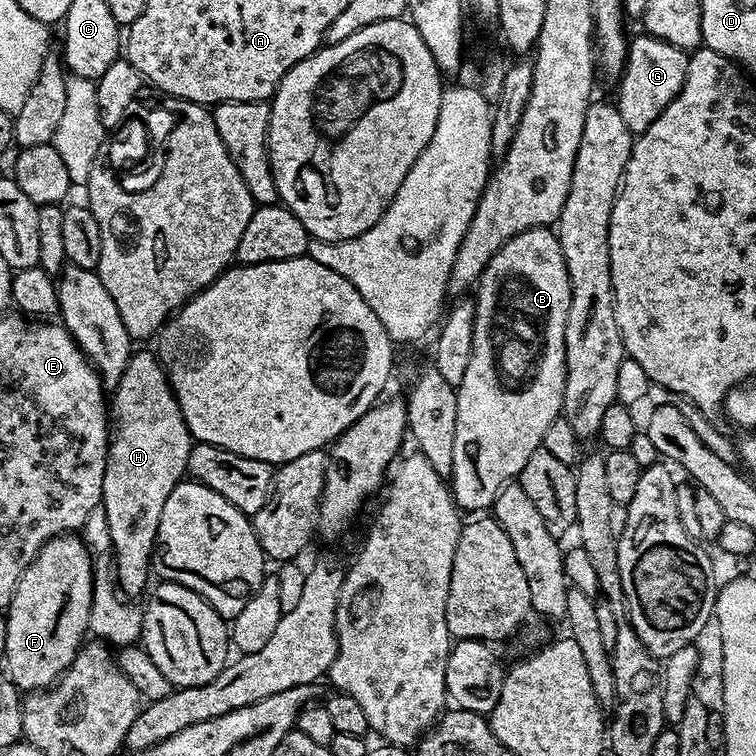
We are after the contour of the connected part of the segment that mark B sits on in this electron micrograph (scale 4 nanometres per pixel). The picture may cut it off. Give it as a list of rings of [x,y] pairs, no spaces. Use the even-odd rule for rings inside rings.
[[[551,227],[531,228],[506,242],[490,258],[490,262],[482,270],[480,281],[474,289],[474,303],[476,317],[474,318],[474,334],[470,362],[466,366],[466,374],[462,374],[462,382],[456,388],[456,401],[458,402],[458,422],[454,434],[454,466],[450,477],[450,491],[457,508],[468,514],[480,514],[491,509],[496,496],[503,490],[504,485],[513,483],[519,477],[522,466],[541,448],[547,428],[561,415],[564,407],[564,383],[566,382],[566,314],[570,310],[570,278],[566,270],[566,258],[562,258],[560,237]]]

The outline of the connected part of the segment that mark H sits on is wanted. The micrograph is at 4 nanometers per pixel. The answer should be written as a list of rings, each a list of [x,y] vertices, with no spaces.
[[[133,351],[122,378],[110,392],[108,457],[102,478],[102,505],[110,530],[114,580],[125,597],[135,598],[149,587],[152,548],[156,545],[162,506],[166,506],[170,490],[185,479],[193,443],[159,355],[155,351]]]

